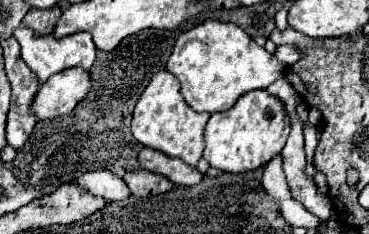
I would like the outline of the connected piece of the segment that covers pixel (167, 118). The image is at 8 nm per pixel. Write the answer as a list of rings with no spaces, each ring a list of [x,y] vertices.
[[[161,70],[159,74],[155,74],[155,78],[151,78],[151,84],[143,90],[135,110],[133,110],[133,120],[131,120],[131,132],[135,136],[137,142],[141,142],[143,146],[155,148],[167,156],[173,158],[181,158],[183,162],[195,166],[197,160],[203,156],[203,128],[209,120],[209,114],[199,114],[193,112],[181,92],[179,92],[179,80],[167,72]]]

